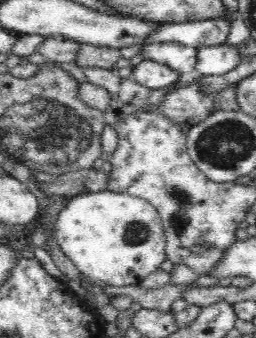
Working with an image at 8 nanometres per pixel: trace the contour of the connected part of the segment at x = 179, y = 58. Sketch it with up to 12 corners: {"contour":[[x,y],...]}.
{"contour":[[179,43],[145,44],[144,59],[181,75],[197,63],[197,48]]}

